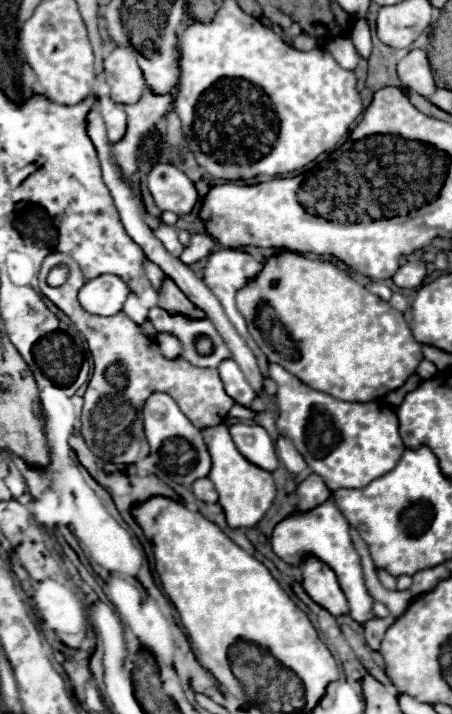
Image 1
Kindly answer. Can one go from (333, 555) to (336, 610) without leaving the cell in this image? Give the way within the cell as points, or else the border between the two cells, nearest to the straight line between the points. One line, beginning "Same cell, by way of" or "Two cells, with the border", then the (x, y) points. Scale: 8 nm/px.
Two cells, with the border (300, 566), (305, 558), (315, 557), (331, 568), (337, 577), (337, 582), (339, 582), (343, 594), (347, 597), (348, 615)

